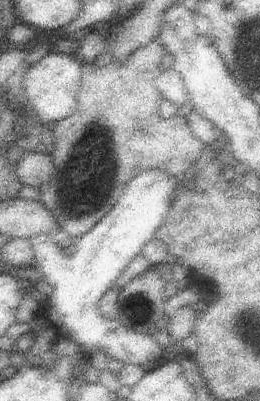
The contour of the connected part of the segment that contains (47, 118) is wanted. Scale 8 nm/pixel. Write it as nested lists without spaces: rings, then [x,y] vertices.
[[[66,50],[57,54],[48,51],[38,62],[29,66],[23,81],[24,97],[38,121],[58,123],[76,111],[81,86],[81,66],[82,62],[76,52]]]

